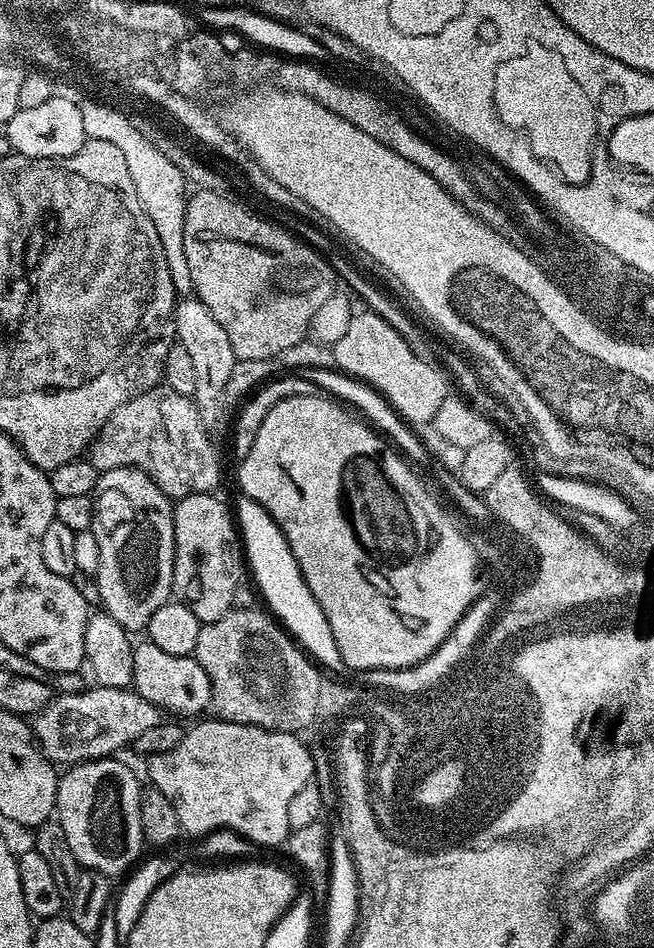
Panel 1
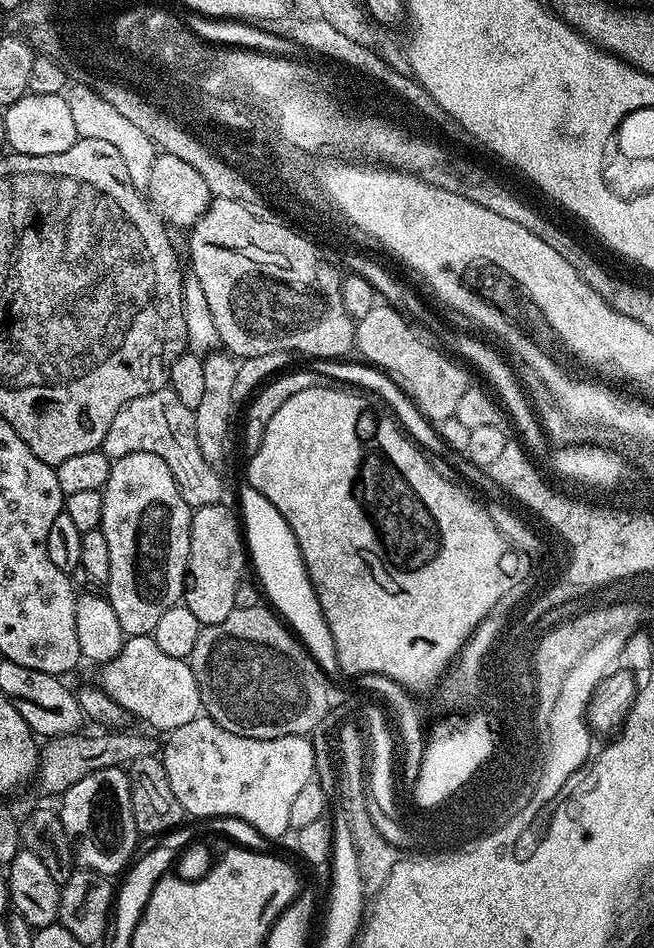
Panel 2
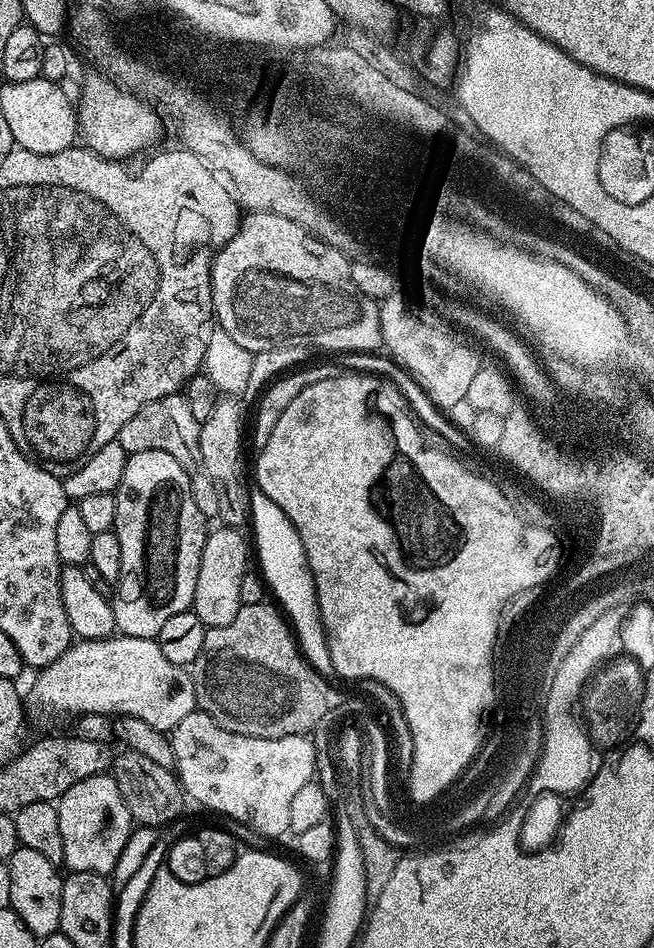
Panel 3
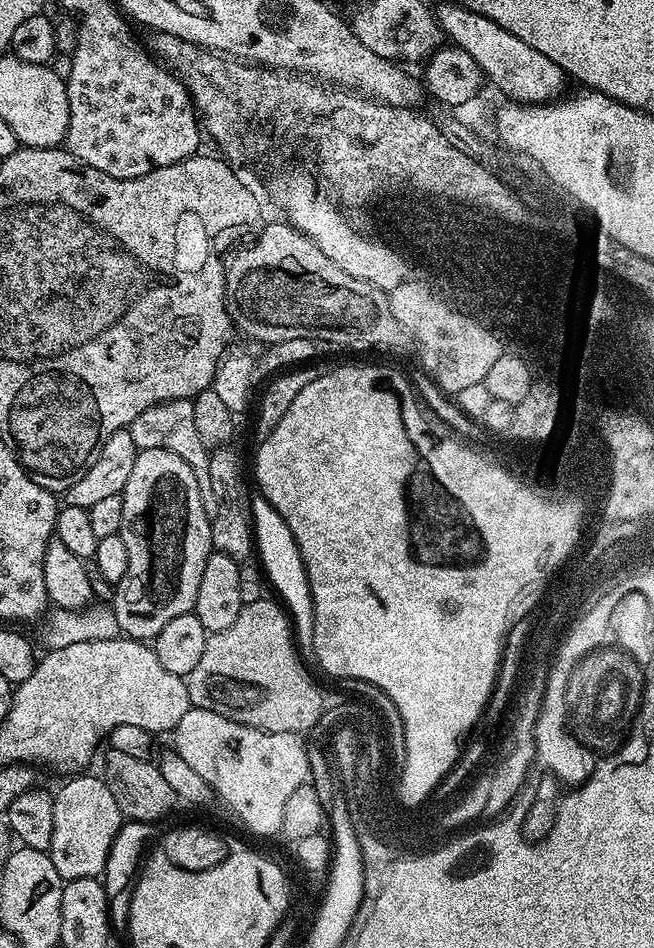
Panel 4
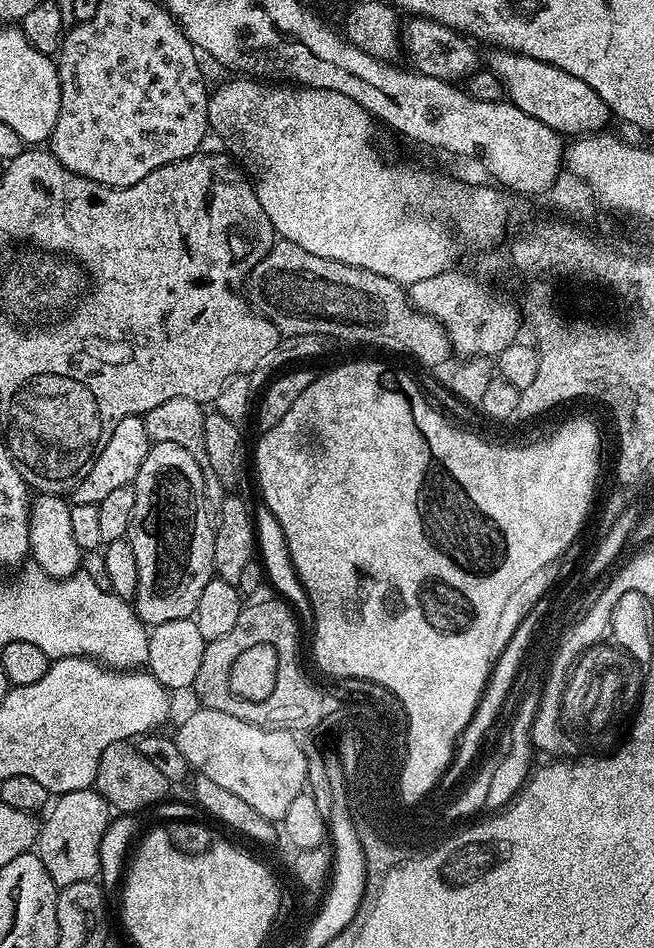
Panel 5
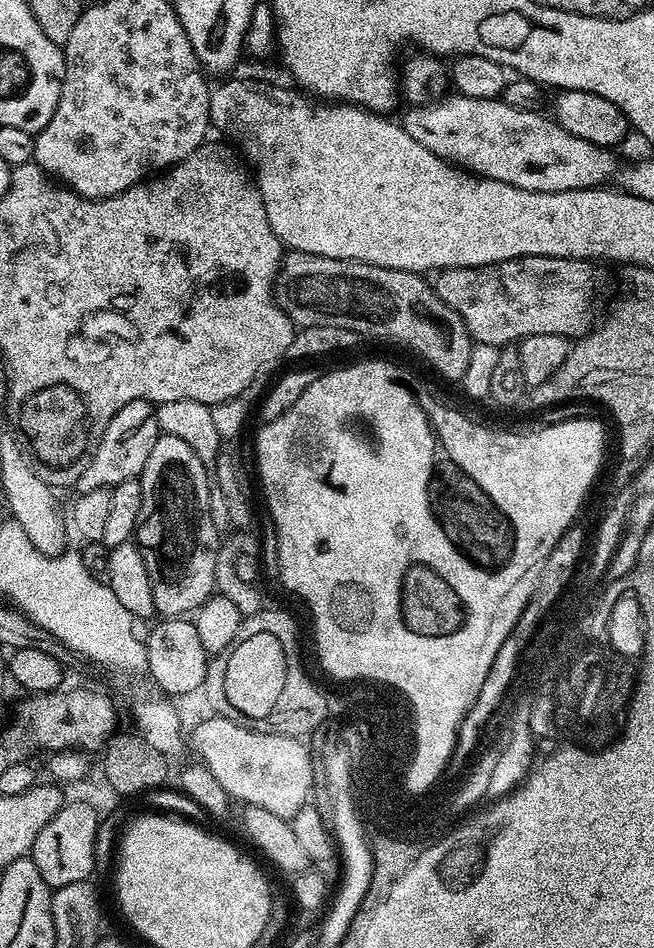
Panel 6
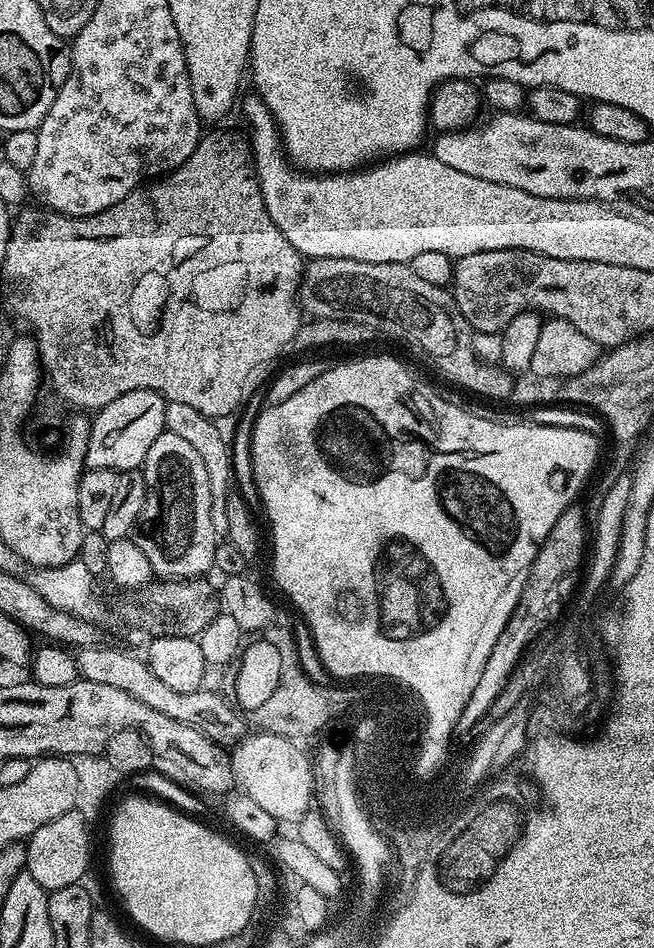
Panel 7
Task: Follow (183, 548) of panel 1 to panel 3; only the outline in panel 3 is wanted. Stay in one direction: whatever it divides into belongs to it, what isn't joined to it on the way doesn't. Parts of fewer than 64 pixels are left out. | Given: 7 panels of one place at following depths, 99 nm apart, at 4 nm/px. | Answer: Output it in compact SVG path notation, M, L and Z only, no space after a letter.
M219 526L213 527L206 538L206 546L202 550L202 562L198 566L198 586L194 586L194 598L192 599L191 611L202 621L205 629L214 626L227 626L238 615L240 609L241 583L245 572L249 571L248 556L250 560L250 544L244 541L244 536L239 527Z

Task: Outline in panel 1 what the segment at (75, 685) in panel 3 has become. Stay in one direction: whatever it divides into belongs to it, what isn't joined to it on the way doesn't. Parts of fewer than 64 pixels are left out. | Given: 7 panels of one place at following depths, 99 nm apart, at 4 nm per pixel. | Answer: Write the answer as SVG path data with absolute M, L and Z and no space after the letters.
M151 642L137 643L133 656L133 672L131 687L138 695L158 706L165 713L173 712L176 716L199 717L203 708L207 709L212 702L210 678L206 678L206 670L197 662L195 655L175 656L166 654L166 650L158 650Z

